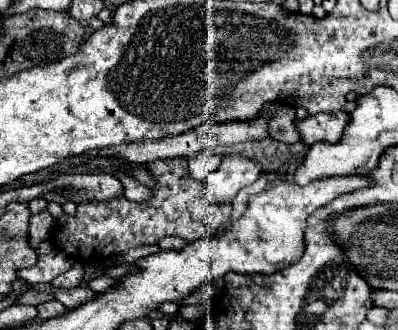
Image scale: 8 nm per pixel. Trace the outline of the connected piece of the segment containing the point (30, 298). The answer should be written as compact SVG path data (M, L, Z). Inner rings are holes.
M28 290L28 292L24 292L24 294L20 294L20 296L16 298L16 304L32 304L32 306L36 306L36 304L46 302L46 300L50 300L50 298L52 298L50 294L42 294L42 292L32 292L32 290Z

